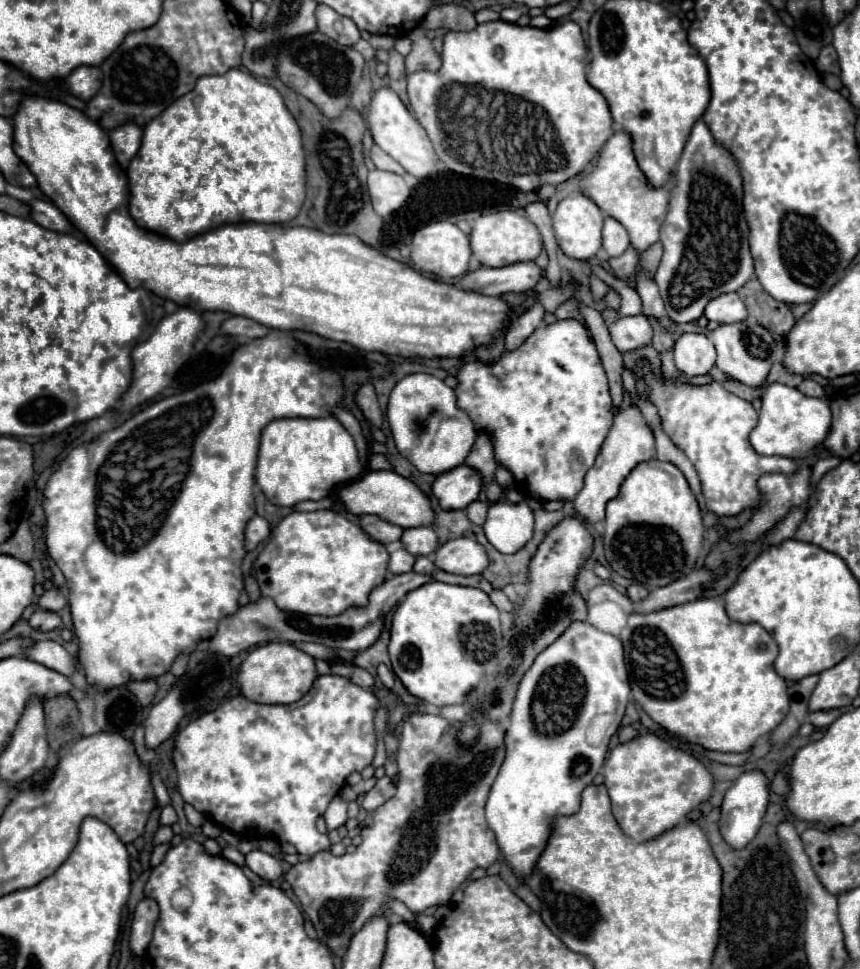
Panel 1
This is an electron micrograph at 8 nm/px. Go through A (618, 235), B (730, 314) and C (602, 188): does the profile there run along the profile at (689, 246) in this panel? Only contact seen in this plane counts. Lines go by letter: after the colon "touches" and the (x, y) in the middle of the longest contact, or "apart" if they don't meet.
A: apart
B: touches (716, 297)
C: touches (666, 212)

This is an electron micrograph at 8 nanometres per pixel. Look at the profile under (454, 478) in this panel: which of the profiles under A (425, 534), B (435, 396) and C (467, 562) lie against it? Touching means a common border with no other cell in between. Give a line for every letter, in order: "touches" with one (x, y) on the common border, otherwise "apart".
A: apart
B: touches (450, 469)
C: apart

